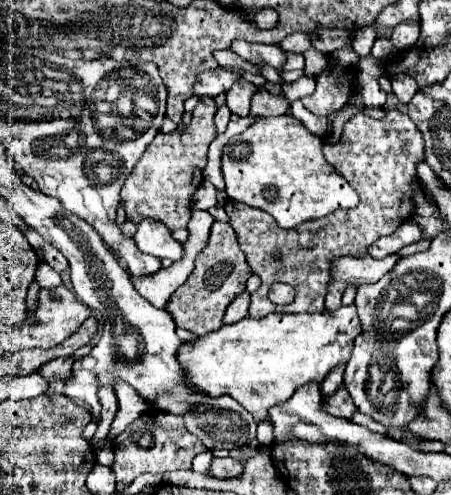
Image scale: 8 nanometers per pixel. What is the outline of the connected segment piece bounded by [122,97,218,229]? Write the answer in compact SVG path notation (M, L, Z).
M200 97L198 105L192 111L192 121L184 127L182 133L158 131L122 187L122 207L128 221L138 225L142 219L152 217L156 221L164 221L168 229L186 227L190 217L188 203L196 187L202 183L202 165L206 165L206 151L216 137L216 109L218 107L212 97Z

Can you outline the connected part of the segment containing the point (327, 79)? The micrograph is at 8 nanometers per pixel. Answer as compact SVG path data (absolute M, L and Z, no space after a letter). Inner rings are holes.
M328 57L326 69L316 77L316 91L304 97L302 103L310 113L328 117L332 111L342 109L354 93L356 69L350 65L340 65L336 59Z

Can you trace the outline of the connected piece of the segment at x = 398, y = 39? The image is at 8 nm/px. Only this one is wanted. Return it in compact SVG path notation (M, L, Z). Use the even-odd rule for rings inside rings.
M404 21L392 29L390 41L396 49L410 49L420 37L420 21Z

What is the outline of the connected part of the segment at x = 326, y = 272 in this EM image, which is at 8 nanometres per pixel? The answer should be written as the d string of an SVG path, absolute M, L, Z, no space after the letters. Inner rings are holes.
M388 111L384 119L372 119L364 113L352 117L344 125L340 143L324 145L326 161L360 193L360 205L356 209L336 211L328 217L308 221L296 229L280 229L268 213L240 205L238 201L226 201L224 209L230 217L230 225L238 235L238 243L246 261L262 279L258 291L252 293L250 317L260 319L274 311L280 313L322 313L326 287L330 281L330 263L342 255L368 255L368 245L382 235L392 235L404 221L414 215L410 183L416 179L416 163L424 161L424 139L412 119L398 111ZM280 251L280 259L272 253ZM282 281L296 289L296 301L290 305L274 305L268 301L272 283Z

